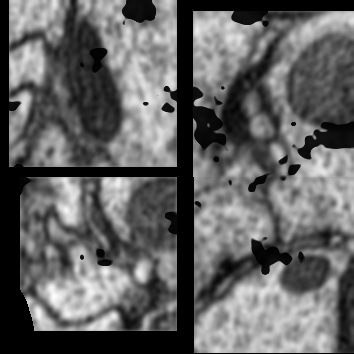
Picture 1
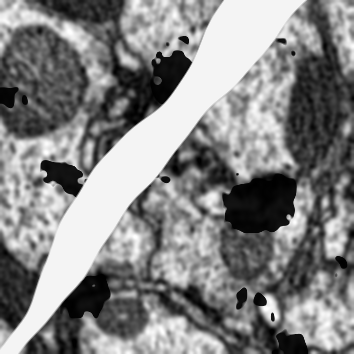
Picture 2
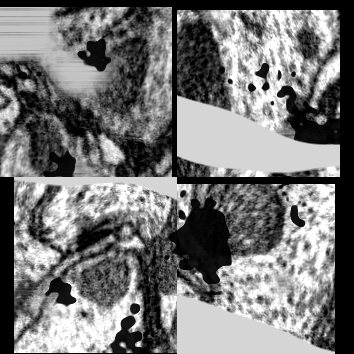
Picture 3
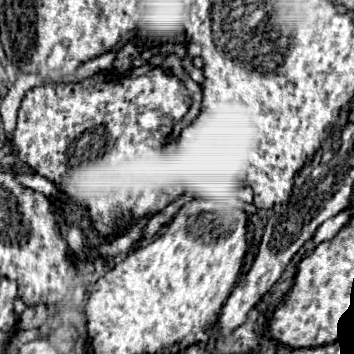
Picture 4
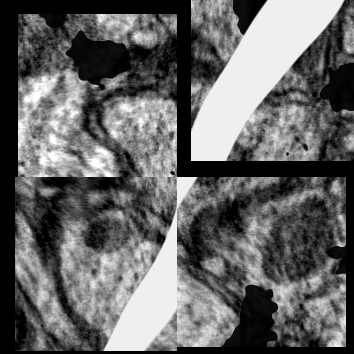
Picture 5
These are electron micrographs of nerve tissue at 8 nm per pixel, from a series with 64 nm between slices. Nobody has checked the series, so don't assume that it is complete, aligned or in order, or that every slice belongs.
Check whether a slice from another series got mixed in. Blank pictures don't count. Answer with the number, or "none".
none

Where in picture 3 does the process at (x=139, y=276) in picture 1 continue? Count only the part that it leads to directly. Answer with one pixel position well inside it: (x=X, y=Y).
(x=115, y=154)

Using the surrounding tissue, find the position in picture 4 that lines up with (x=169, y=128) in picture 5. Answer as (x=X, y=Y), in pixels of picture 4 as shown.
(x=124, y=106)

